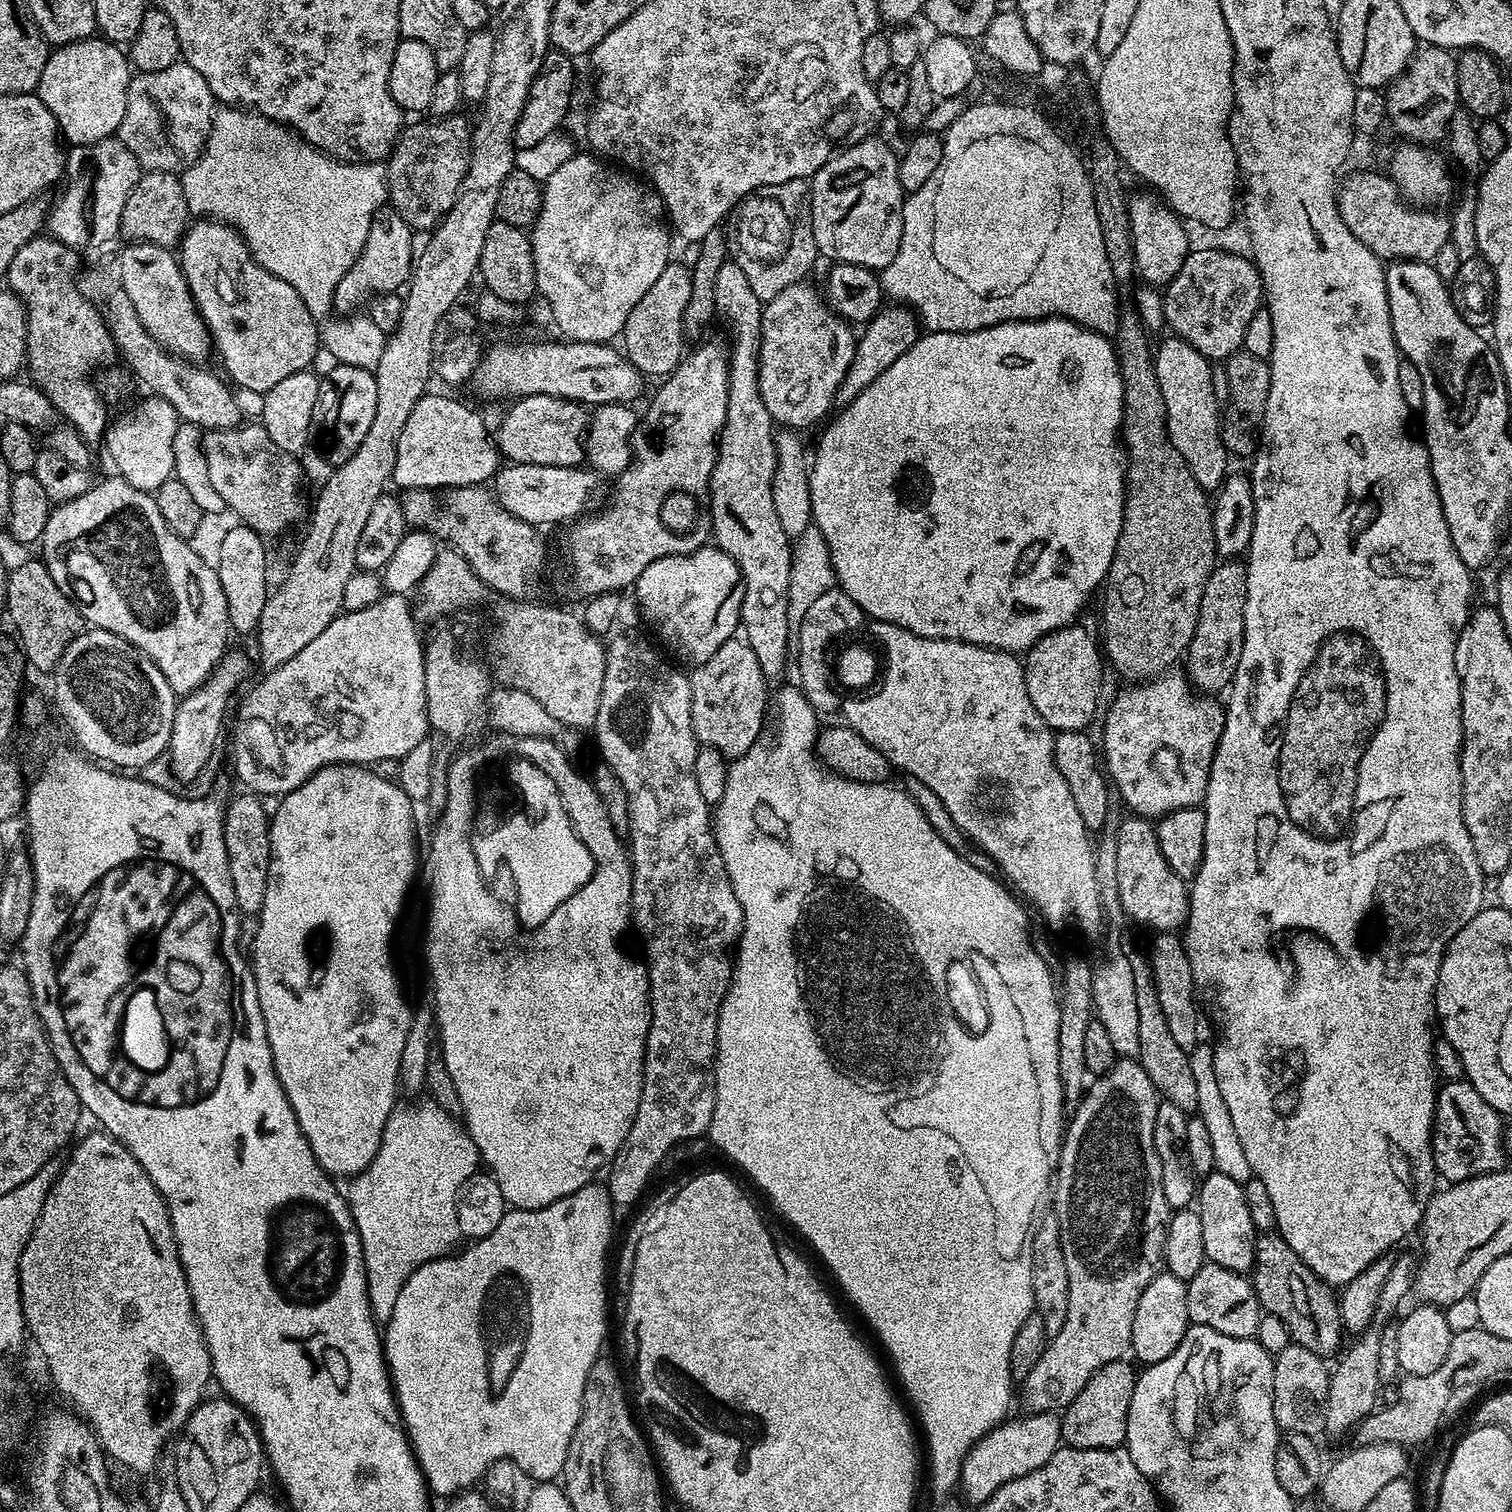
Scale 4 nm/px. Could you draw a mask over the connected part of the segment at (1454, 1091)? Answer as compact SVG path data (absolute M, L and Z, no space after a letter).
M1466 1079L1447 1081L1437 1091L1434 1122L1432 1123L1432 1157L1437 1177L1457 1184L1487 1172L1499 1172L1505 1167L1505 1121L1500 1113L1474 1090Z

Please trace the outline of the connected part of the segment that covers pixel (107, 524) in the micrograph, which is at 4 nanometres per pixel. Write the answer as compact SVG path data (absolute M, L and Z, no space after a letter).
M119 478L104 480L101 484L93 483L78 498L74 498L65 504L55 505L52 513L48 515L46 530L38 541L39 555L42 557L45 566L50 570L50 578L58 582L63 592L67 592L76 601L76 607L80 609L80 615L91 627L110 630L110 634L118 634L126 642L134 645L139 652L145 652L150 659L162 670L166 682L170 682L170 690L174 690L177 697L188 696L194 690L198 690L208 680L209 674L216 669L216 664L222 659L226 649L229 647L228 636L230 637L230 625L228 623L228 607L226 606L226 594L222 590L222 582L218 578L215 567L208 564L191 548L189 541L183 536L174 534L170 526L166 526L166 518L156 505L155 495L138 490L130 486L130 482Z

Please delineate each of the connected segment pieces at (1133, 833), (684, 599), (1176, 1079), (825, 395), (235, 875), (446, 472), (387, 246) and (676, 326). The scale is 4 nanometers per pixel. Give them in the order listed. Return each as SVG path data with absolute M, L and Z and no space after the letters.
M1135 814L1125 817L1115 829L1118 844L1116 879L1119 902L1125 917L1142 926L1154 928L1156 932L1181 929L1187 923L1189 914L1187 883L1170 870L1157 844L1153 823Z
M705 546L690 554L667 556L650 562L650 566L646 566L646 570L642 570L636 580L635 592L645 618L652 623L653 630L664 639L663 647L668 652L677 652L688 666L707 662L716 653L718 646L733 639L740 628L740 603L744 593L744 581L740 578L734 558L730 558L730 554L726 554L721 548Z
M1131 951L1128 954L1134 988L1136 990L1136 1005L1138 1007L1138 1046L1136 1059L1146 1070L1157 1093L1170 1102L1174 1102L1179 1109L1190 1114L1198 1108L1197 1080L1194 1078L1189 1053L1182 1050L1170 1032L1166 1023L1166 1016L1162 1012L1162 1004L1158 1001L1156 984L1153 982L1152 965L1149 957Z
M808 283L786 286L782 294L774 294L774 298L763 305L764 313L760 327L758 382L762 402L777 425L793 430L805 430L804 428L816 423L819 425L829 415L828 410L831 407L833 409L836 391L842 378L846 378L846 370L850 370L850 362L856 349L857 333L853 325L828 307L817 285L815 288Z
M247 795L240 796L233 804L227 805L224 813L224 837L236 907L245 916L255 916L262 910L262 902L266 902L268 863L272 857L268 829L270 816L255 795Z
M426 394L410 410L402 434L398 434L398 446L394 458L394 470L391 483L397 484L400 490L451 490L453 488L470 488L484 486L495 477L502 467L502 457L495 439L490 435L490 428L472 408L467 408L460 400L452 396L432 396Z
M393 207L379 208L372 219L370 234L366 234L366 246L362 246L362 254L358 254L354 266L346 270L342 282L338 282L338 290L334 290L333 309L337 313L348 314L374 296L385 292L399 293L407 285L414 267L412 237L413 229Z
M670 262L666 270L662 270L658 282L654 282L654 286L646 290L642 302L638 302L634 310L630 310L630 318L626 318L622 333L622 351L628 361L646 378L663 378L670 375L685 355L684 315L686 302L690 302L691 289L691 271L680 262Z

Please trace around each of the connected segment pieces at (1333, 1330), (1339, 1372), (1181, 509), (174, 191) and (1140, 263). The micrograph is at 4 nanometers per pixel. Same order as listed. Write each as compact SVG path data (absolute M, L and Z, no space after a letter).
M1257 1235L1250 1279L1261 1309L1269 1316L1282 1318L1286 1330L1292 1335L1292 1343L1306 1346L1306 1350L1314 1350L1314 1354L1325 1358L1335 1357L1341 1351L1346 1333L1337 1293L1326 1281L1318 1278L1310 1266L1303 1264L1283 1236Z
M1376 1330L1361 1332L1355 1337L1355 1340L1356 1344L1350 1345L1351 1343L1349 1343L1347 1345L1347 1348L1349 1347L1348 1353L1346 1353L1346 1348L1343 1355L1335 1361L1335 1363L1337 1362L1336 1368L1334 1364L1328 1377L1326 1426L1324 1430L1329 1437L1331 1435L1340 1436L1343 1432L1351 1433L1357 1424L1361 1424L1378 1408L1378 1397L1382 1392L1382 1385L1378 1378L1380 1332Z
M1129 310L1125 316L1123 313L1119 317L1114 332L1114 347L1124 387L1124 417L1120 423L1126 453L1124 517L1122 530L1118 534L1118 546L1102 588L1104 621L1100 624L1098 636L1107 663L1124 682L1147 682L1167 673L1175 665L1172 663L1187 653L1194 638L1194 626L1198 626L1202 590L1206 590L1206 582L1218 563L1210 496L1194 480L1186 460L1178 454L1170 440L1166 406L1155 378L1154 348L1152 344L1148 345L1148 337L1149 333L1135 311Z
M144 172L126 198L126 210L122 210L120 236L128 242L153 244L175 249L184 239L190 223L186 206L186 194L182 194L182 182L174 172Z
M1148 192L1133 195L1128 202L1136 272L1145 285L1166 286L1174 278L1174 274L1182 270L1182 262L1186 262L1190 251L1188 232L1180 221L1183 219L1159 195Z

